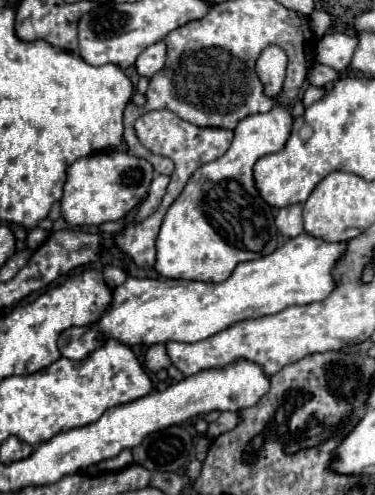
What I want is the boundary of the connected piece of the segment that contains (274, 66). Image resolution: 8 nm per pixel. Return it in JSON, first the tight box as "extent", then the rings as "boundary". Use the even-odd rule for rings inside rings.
{"extent":[257,45,287,98],"boundary":[[[277,45],[268,46],[257,60],[257,76],[265,86],[265,94],[277,98],[283,87],[287,56]]]}

